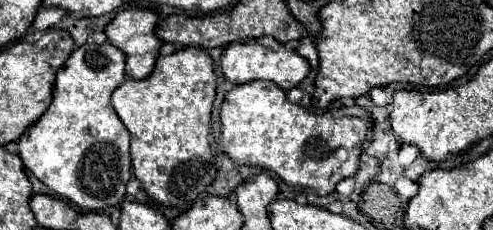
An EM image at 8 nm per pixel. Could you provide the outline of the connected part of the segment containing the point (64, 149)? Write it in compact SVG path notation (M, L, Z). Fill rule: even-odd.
M86 43L70 55L70 59L60 67L54 85L54 99L46 113L24 131L20 137L20 157L24 167L32 171L44 185L48 185L58 197L68 199L90 211L104 211L108 207L120 205L126 193L126 183L132 177L130 161L130 133L110 105L110 95L128 79L126 75L126 55L112 43Z

